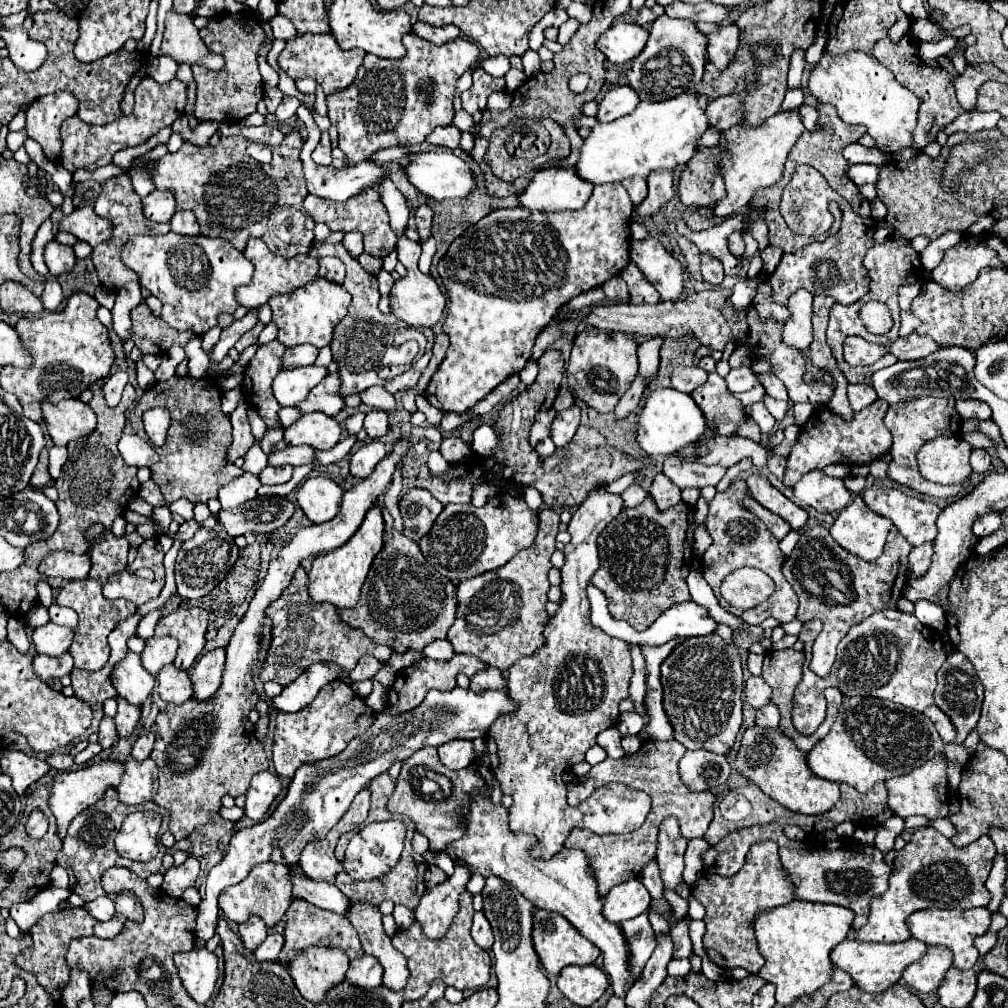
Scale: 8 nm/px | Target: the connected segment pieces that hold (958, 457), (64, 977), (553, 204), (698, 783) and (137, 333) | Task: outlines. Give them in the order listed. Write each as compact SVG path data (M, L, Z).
M936 437L928 443L924 443L918 451L918 465L920 465L920 473L924 479L934 481L934 483L942 483L942 485L950 485L950 483L962 483L964 479L968 479L972 475L970 471L970 451L972 447L962 441L960 437Z
M64 903L64 905L60 905L60 909L42 915L38 919L38 923L28 931L30 937L32 937L32 947L26 949L26 951L22 951L22 953L18 953L14 957L14 965L20 967L20 969L26 969L30 973L34 973L36 979L38 979L38 983L56 1001L60 1001L60 993L62 993L62 989L64 989L64 985L68 983L68 977L70 977L70 971L68 971L68 965L66 965L68 945L76 937L92 935L94 933L94 925L96 925L96 919L84 907L76 909L76 907L70 907L68 903Z
M540 169L534 173L526 189L518 195L518 205L528 211L556 213L578 209L590 199L590 183L582 183L574 169Z
M686 751L680 759L680 777L690 791L708 791L726 783L730 765L726 757L710 751Z
M140 303L138 307L134 307L130 311L130 319L132 319L130 337L142 353L164 355L172 345L184 347L188 343L188 339L194 335L192 331L172 329L162 319L154 317L144 303Z

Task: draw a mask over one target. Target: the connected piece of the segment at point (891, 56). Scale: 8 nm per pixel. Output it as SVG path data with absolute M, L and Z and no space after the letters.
M910 31L904 33L904 37L900 41L892 41L892 39L878 39L874 49L872 49L872 55L884 65L888 67L896 81L910 89L920 101L924 101L920 105L920 111L918 111L918 123L916 123L916 129L914 129L914 141L912 141L912 149L916 151L922 151L928 143L936 141L936 133L946 125L950 123L950 119L962 115L962 107L958 107L958 99L956 99L956 91L954 91L954 79L958 77L958 71L954 69L952 65L952 59L948 55L942 55L938 59L932 59L932 61L924 61L920 55L918 55L918 45L920 45L920 39L916 39Z

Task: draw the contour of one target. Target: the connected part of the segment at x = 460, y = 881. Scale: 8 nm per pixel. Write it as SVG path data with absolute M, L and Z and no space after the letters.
M456 865L456 873L446 883L426 889L426 895L422 895L418 907L414 909L414 915L422 923L426 937L440 939L446 935L454 915L458 913L458 897L462 891L466 891L468 879L470 871Z

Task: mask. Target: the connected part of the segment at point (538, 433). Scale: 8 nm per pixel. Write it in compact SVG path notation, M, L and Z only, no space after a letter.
M554 409L540 411L536 415L536 419L534 419L532 427L530 427L530 437L528 437L532 449L536 447L536 443L540 443L540 441L544 441L548 437L548 433L550 433L550 419L554 419L554 415L556 415Z

